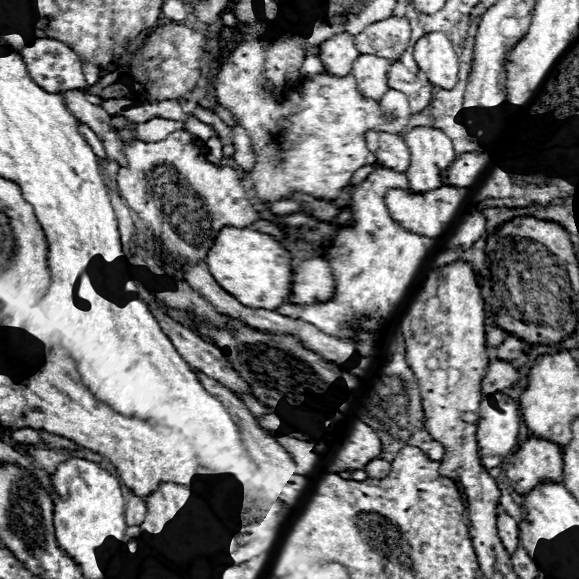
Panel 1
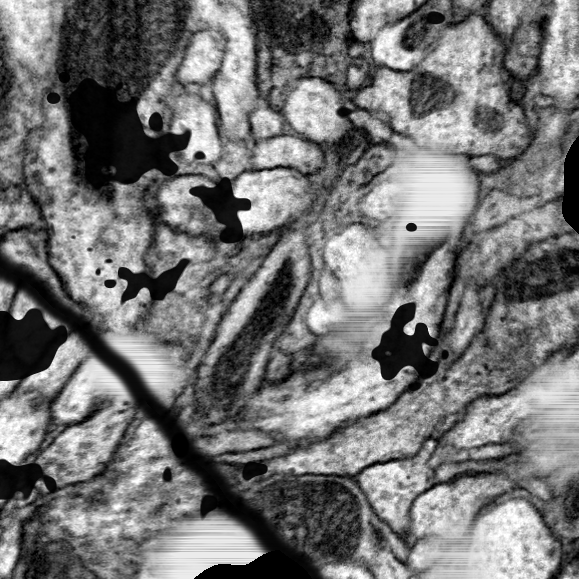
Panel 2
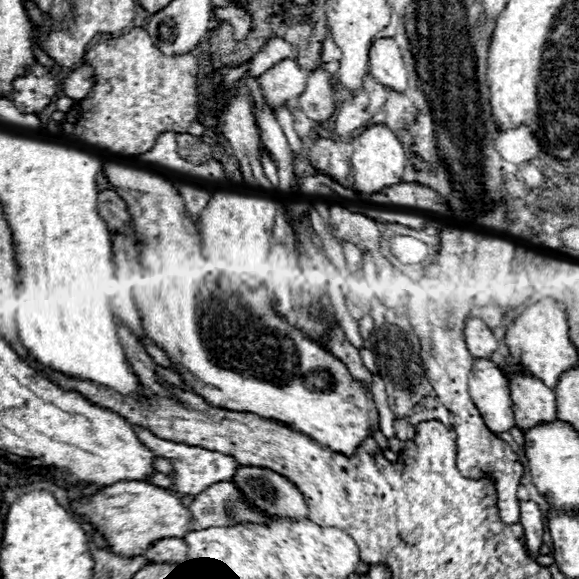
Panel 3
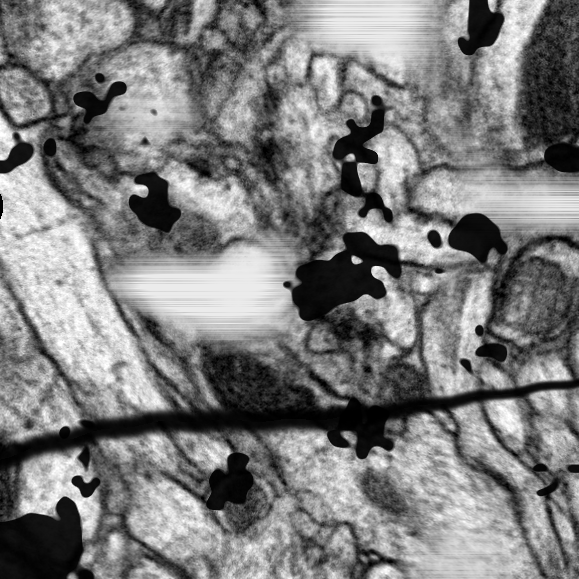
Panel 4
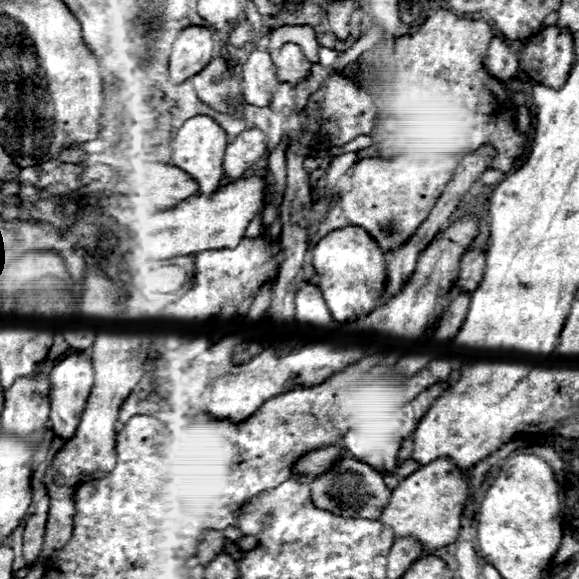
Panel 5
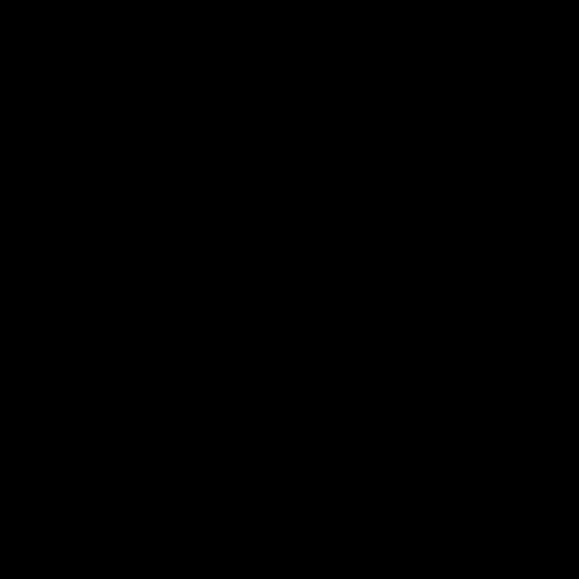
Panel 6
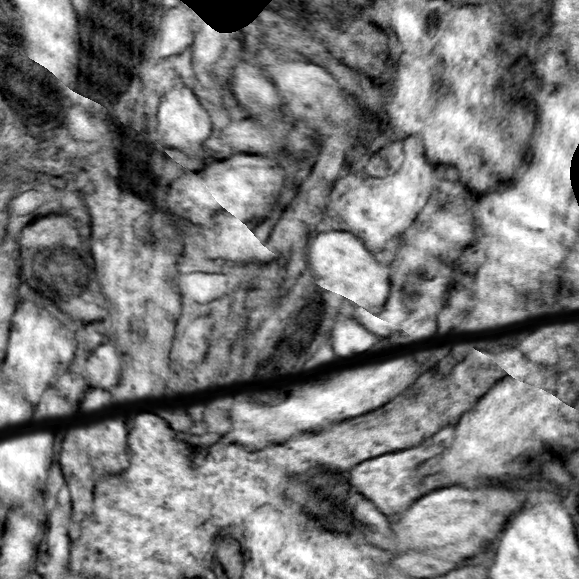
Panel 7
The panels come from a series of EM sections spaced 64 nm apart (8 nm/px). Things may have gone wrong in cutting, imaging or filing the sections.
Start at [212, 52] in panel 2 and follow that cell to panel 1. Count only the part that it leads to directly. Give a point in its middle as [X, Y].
[433, 54]

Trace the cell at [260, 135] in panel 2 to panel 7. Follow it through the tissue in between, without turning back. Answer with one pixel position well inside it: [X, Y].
[256, 93]

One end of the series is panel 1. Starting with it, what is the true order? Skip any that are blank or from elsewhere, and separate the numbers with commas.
1, 4, 5, 3, 7, 2

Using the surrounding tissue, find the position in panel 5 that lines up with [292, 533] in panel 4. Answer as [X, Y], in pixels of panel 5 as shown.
[281, 531]

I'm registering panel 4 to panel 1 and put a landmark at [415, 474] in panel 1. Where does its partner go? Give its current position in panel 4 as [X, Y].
[428, 442]

